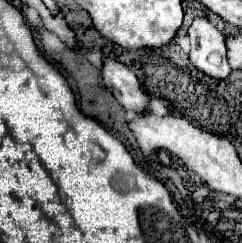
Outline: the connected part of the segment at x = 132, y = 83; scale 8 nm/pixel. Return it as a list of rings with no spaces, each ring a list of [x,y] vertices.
[[[105,57],[103,67],[101,67],[101,79],[103,85],[115,95],[115,99],[133,113],[141,113],[147,109],[149,97],[141,89],[139,79],[131,69],[127,69],[123,63]]]

